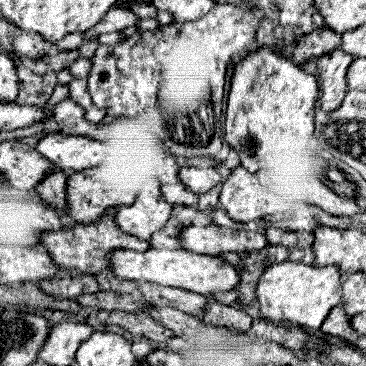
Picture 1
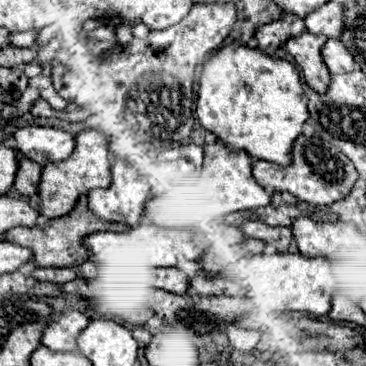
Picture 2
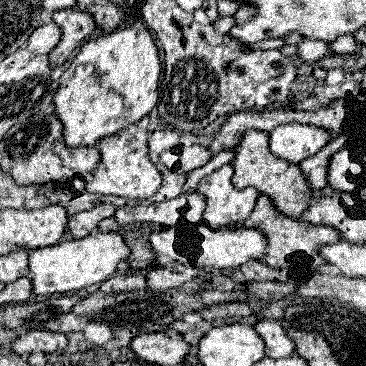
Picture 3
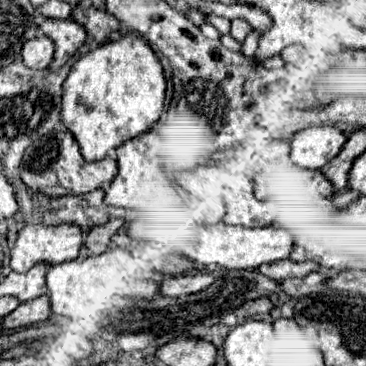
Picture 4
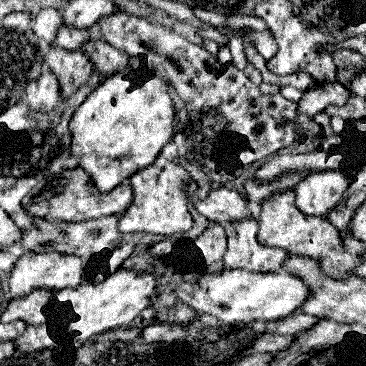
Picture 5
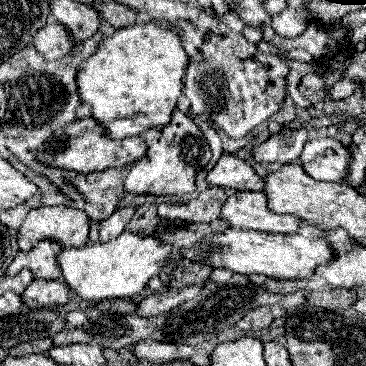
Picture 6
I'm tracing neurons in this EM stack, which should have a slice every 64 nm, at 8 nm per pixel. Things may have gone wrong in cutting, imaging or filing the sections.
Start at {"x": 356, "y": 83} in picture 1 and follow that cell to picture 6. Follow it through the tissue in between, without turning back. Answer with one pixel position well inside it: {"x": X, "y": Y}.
{"x": 53, "y": 42}

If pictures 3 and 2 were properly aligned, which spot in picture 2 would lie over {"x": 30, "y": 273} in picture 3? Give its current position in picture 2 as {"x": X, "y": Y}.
{"x": 326, "y": 287}

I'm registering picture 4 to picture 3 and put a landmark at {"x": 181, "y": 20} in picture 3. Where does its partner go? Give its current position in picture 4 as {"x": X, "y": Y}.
{"x": 189, "y": 38}

